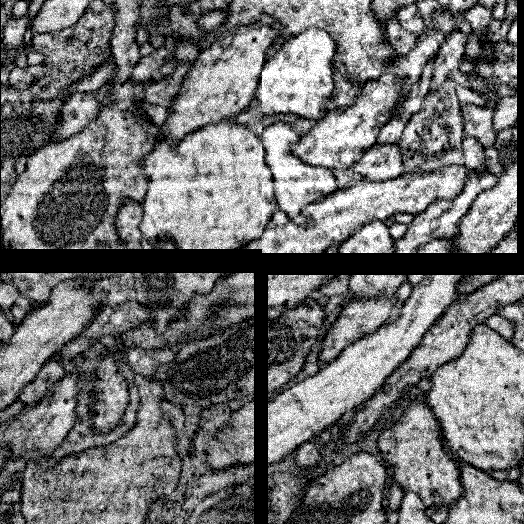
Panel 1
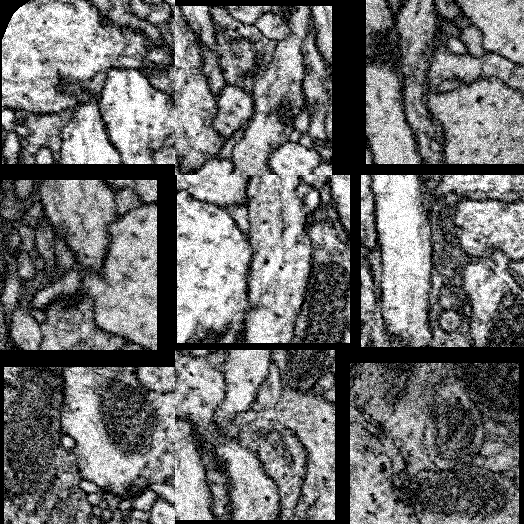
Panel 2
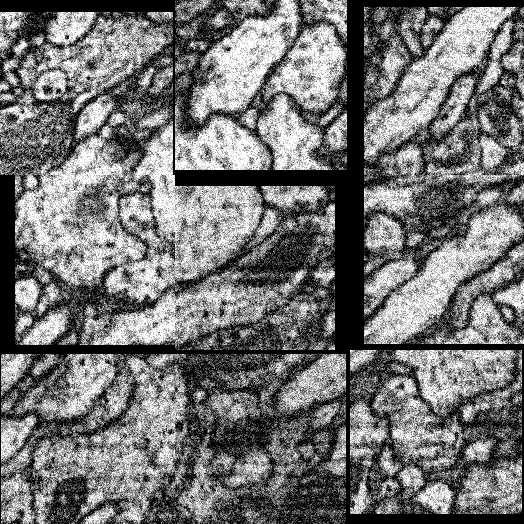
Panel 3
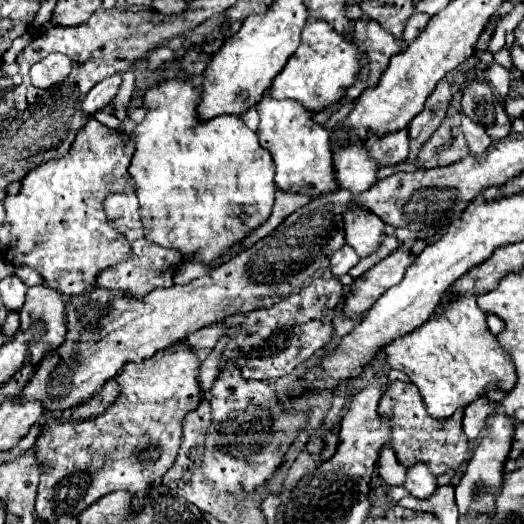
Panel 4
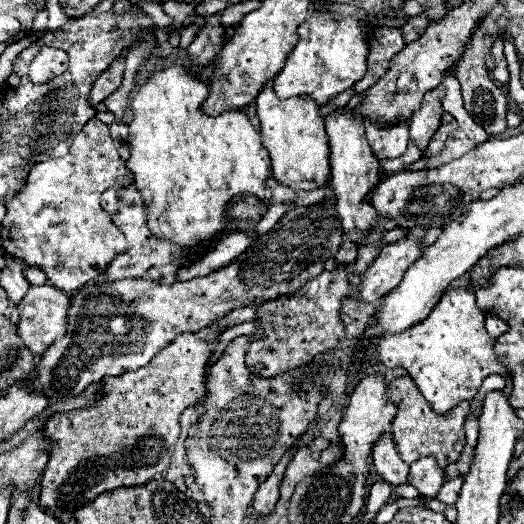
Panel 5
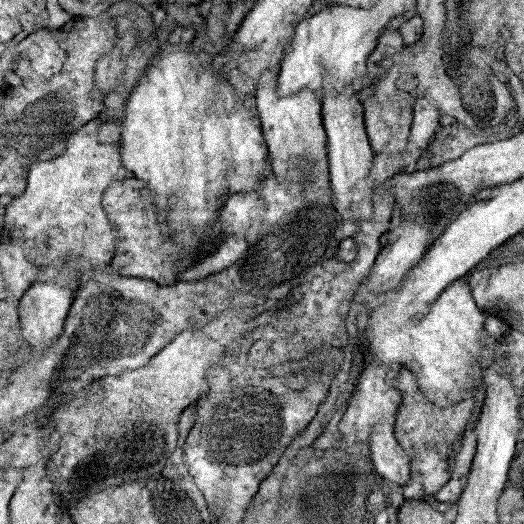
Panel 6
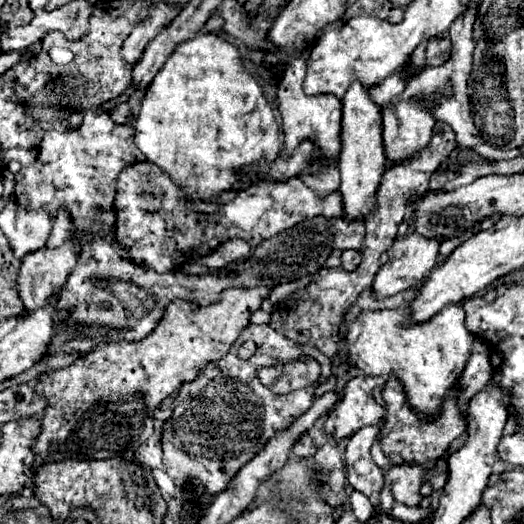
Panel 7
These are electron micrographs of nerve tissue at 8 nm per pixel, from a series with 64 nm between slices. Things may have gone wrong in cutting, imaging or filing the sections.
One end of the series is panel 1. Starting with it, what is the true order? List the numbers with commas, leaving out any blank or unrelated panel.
1, 2, 3, 4, 5, 6, 7

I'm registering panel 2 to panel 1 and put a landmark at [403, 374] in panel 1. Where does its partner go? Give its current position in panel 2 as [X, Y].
[431, 199]

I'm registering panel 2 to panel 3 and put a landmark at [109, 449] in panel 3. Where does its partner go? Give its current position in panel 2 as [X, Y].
[317, 486]

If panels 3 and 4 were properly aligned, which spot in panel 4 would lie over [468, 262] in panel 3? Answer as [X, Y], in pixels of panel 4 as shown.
[454, 268]

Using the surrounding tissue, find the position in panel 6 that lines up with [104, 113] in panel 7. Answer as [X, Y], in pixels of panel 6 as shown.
[86, 135]

